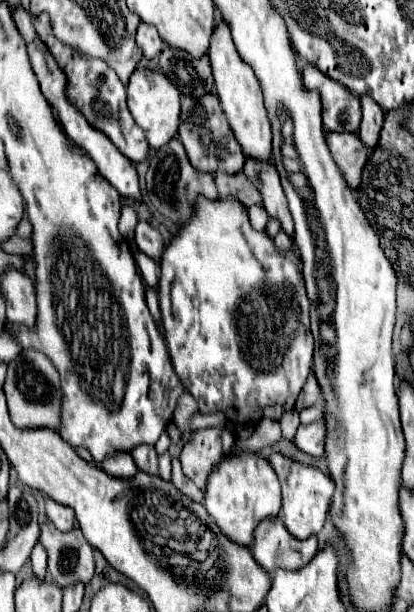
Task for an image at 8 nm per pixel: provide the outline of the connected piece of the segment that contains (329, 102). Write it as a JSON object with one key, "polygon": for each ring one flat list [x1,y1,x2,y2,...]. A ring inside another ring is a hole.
{"polygon":[[305,65,301,69,301,79,305,89,319,91,323,105,323,127,327,131,355,133,359,129,361,105,355,93,311,65]]}

